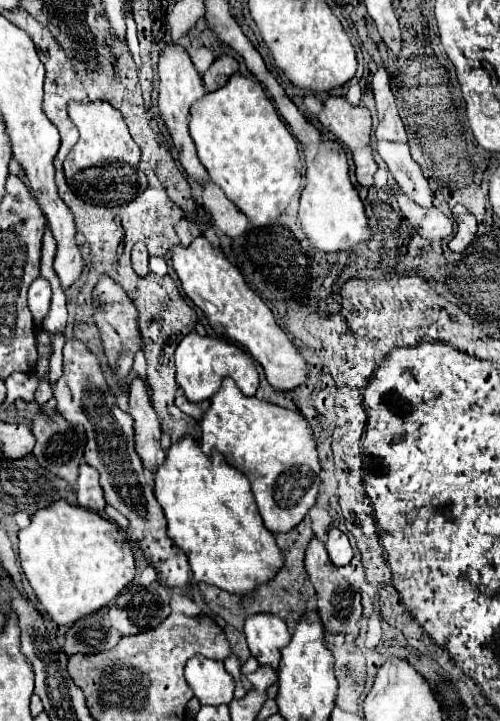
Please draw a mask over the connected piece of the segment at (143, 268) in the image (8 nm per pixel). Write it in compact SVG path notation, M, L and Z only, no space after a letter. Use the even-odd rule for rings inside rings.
M136 243L132 249L132 267L140 277L146 277L150 273L148 269L148 251L144 243Z

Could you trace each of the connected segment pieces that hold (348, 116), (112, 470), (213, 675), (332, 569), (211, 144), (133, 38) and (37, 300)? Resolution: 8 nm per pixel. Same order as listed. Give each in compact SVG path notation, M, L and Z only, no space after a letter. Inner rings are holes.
M328 97L324 101L324 109L322 113L318 115L318 121L322 123L322 127L326 131L330 131L340 143L344 143L352 155L356 157L356 181L362 185L362 187L370 187L374 185L374 173L378 171L378 165L372 157L372 147L370 147L370 133L372 133L372 115L366 107L354 107L350 105L344 97Z
M76 337L68 339L64 345L64 371L54 385L54 399L58 411L72 425L82 425L88 435L84 461L98 469L100 485L104 489L106 503L116 507L130 521L130 535L140 543L146 559L168 583L168 587L178 589L186 595L190 585L190 567L186 555L170 541L166 533L166 517L162 517L162 507L154 501L154 491L150 487L152 477L144 469L136 449L134 449L134 421L132 417L116 405L116 399L104 379L102 367L88 345Z
M192 657L186 663L186 681L202 705L222 705L234 699L236 683L222 661Z
M316 537L310 541L308 549L306 549L306 571L308 571L308 579L314 585L316 597L318 597L318 617L324 625L326 633L340 633L340 635L350 635L350 637L358 637L358 621L362 617L362 605L360 605L360 593L350 593L348 581L338 573L336 565L328 559L326 547L322 541L318 541Z
M234 73L224 87L194 101L190 135L210 179L222 187L252 225L270 225L284 213L300 187L300 151L256 79Z
M126 18L126 39L130 52L137 65L138 71L141 67L140 47L138 41L137 25L133 18Z
M44 277L32 281L28 289L28 309L32 311L34 323L40 329L46 313L50 311L50 283Z

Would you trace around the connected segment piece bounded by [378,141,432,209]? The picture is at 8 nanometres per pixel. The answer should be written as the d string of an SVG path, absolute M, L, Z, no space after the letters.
M378 141L378 155L388 165L400 191L424 209L432 209L432 193L418 163L412 161L406 143Z

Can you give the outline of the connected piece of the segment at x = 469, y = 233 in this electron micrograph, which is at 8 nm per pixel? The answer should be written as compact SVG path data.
M456 205L452 209L452 213L456 219L458 231L456 231L456 237L448 243L448 247L452 251L464 251L468 247L468 243L476 237L476 217L472 213L468 213L462 205Z

